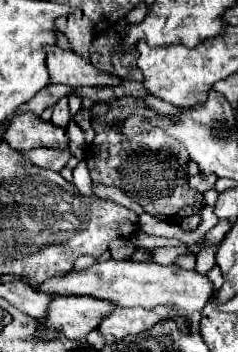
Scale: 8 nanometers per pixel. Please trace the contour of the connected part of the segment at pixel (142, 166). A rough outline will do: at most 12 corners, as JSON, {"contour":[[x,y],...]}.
{"contour":[[139,98],[93,116],[91,178],[121,188],[151,216],[197,210],[189,152],[127,140],[117,122],[159,118]]}

